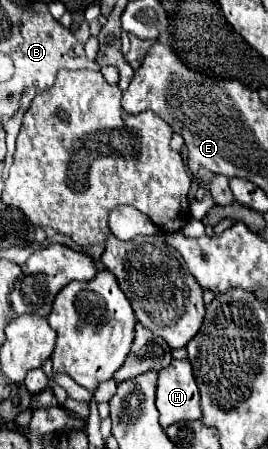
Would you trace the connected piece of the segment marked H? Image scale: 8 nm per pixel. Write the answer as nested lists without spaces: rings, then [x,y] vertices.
[[[187,359],[173,361],[165,371],[159,371],[155,405],[161,413],[159,423],[163,429],[177,421],[201,419],[199,387]]]

